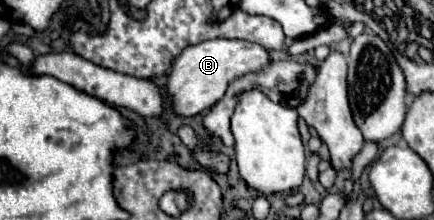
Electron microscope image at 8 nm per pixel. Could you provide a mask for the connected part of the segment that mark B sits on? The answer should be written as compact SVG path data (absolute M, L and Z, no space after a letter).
M213 38L193 46L187 46L171 66L167 74L167 96L171 98L173 112L181 118L197 116L199 112L211 108L219 102L227 90L227 84L239 78L245 72L261 70L269 64L269 52L247 40L229 40L229 38Z

